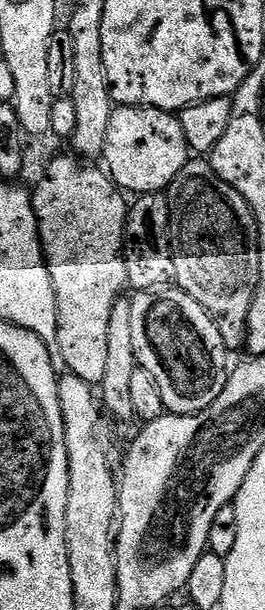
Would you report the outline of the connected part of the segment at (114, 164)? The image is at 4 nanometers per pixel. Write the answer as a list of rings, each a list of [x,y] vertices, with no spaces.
[[[116,106],[113,109],[110,128],[106,128],[102,162],[121,191],[132,193],[132,196],[167,191],[174,176],[178,176],[189,161],[186,136],[182,136],[182,124],[175,113],[152,110],[148,106]]]

